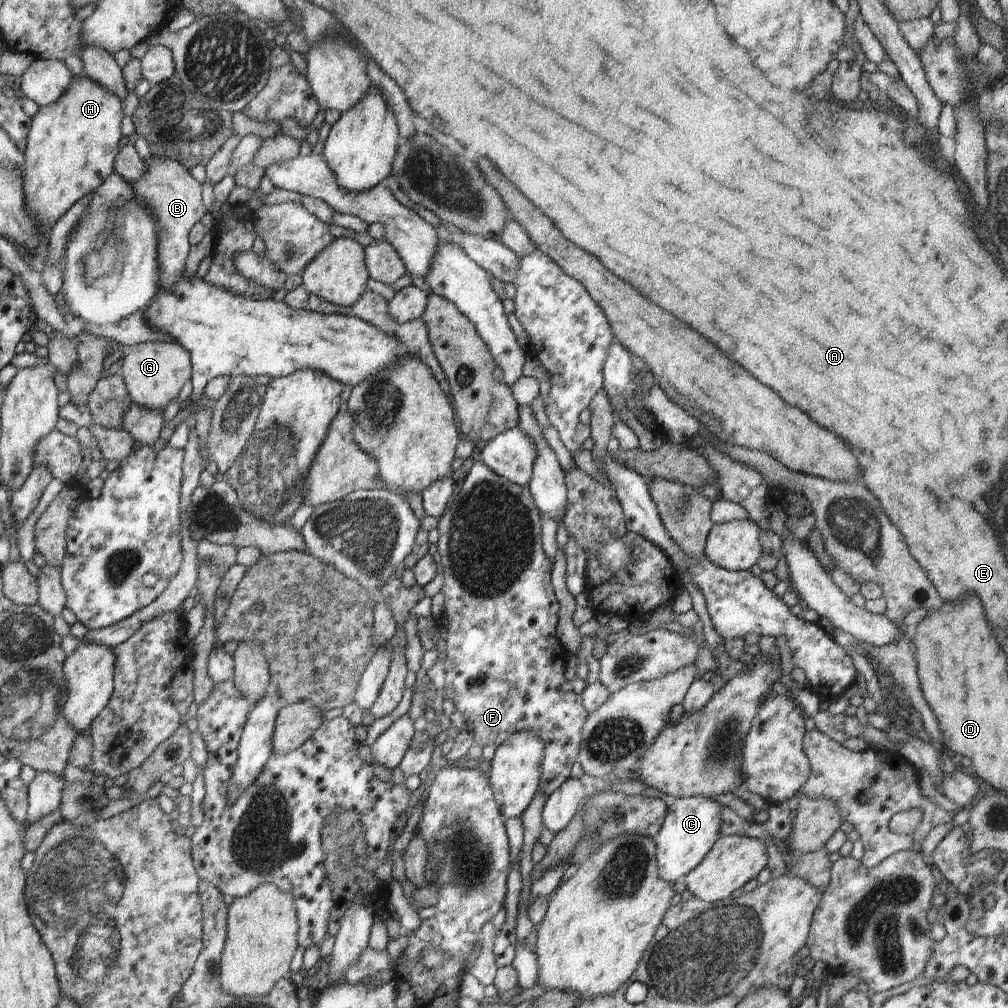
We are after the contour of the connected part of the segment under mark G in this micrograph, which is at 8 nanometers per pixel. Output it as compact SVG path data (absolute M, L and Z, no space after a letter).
M152 341L127 349L118 372L134 403L167 413L170 400L177 398L183 384L191 379L191 370L190 353L180 343Z

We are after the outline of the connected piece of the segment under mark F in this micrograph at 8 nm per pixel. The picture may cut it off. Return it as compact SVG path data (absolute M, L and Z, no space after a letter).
M476 459L462 482L462 488L456 495L452 495L449 505L439 518L439 553L441 554L442 568L444 568L444 585L441 588L444 594L444 625L443 633L446 641L447 658L445 664L445 698L450 698L458 711L468 724L468 731L473 733L473 744L481 746L496 744L500 746L504 740L515 732L532 731L544 742L544 764L541 766L539 789L550 796L568 777L572 764L578 760L581 747L581 732L583 724L589 715L582 704L581 695L576 694L572 683L564 677L567 665L567 650L557 637L557 624L559 617L559 602L555 597L551 585L551 572L553 566L546 556L541 541L541 512L536 506L535 500L528 487L510 482L494 471L491 471L482 461Z

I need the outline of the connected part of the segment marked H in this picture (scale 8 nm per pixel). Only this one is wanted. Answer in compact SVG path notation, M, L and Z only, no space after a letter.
M86 74L74 77L56 102L33 115L26 138L23 194L29 216L43 233L83 196L93 194L114 171L118 142L122 138L123 103Z

